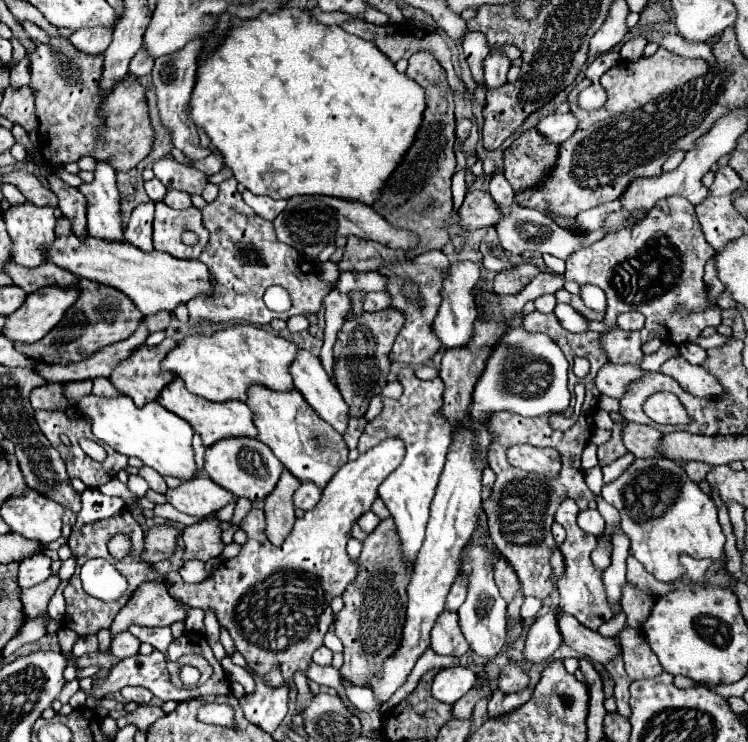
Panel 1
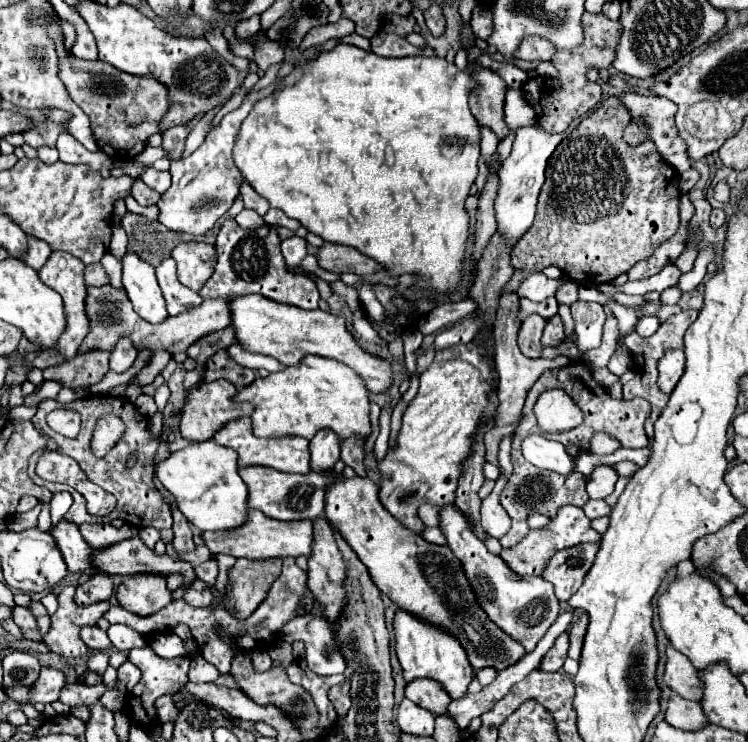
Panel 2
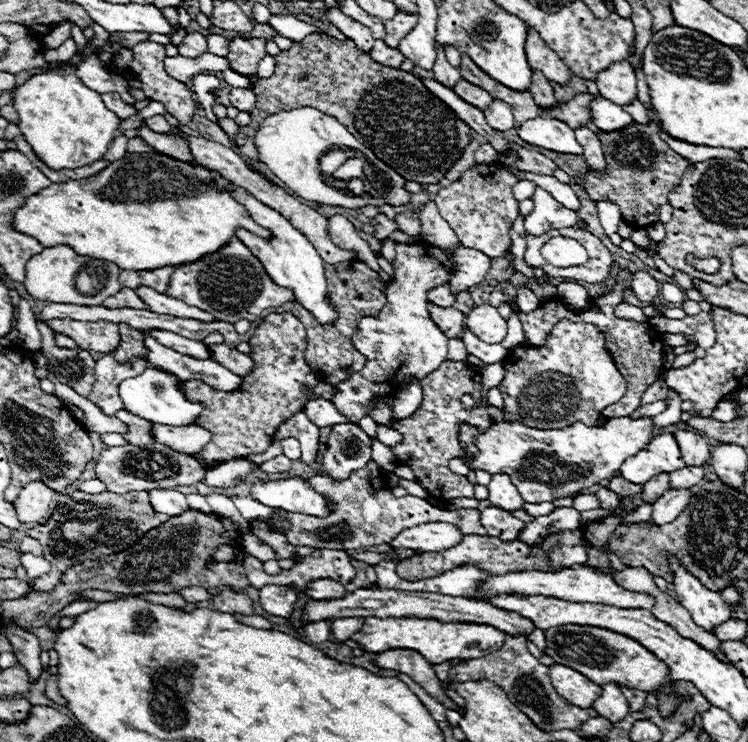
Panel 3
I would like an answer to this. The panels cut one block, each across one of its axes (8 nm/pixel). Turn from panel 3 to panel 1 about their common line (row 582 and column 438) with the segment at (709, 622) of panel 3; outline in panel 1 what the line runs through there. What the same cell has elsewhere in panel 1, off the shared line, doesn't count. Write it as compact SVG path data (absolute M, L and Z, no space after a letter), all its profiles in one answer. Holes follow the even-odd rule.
M448 668L436 674L432 682L432 696L438 702L458 702L474 684L474 672L470 668Z

